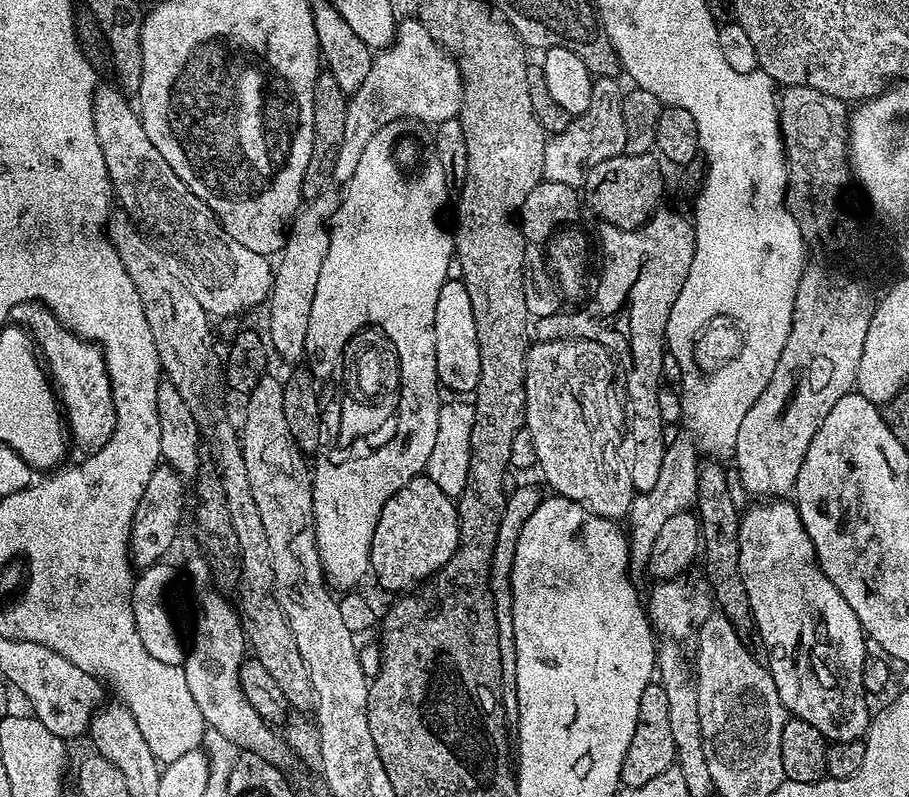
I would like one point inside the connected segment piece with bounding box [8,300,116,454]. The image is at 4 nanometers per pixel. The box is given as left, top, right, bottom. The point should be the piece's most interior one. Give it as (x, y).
(85, 393)

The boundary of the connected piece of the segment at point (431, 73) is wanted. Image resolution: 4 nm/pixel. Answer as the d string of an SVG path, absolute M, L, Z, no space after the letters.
M419 18L401 19L396 25L396 36L387 48L381 48L372 57L370 74L358 90L348 96L346 134L334 162L333 177L347 182L358 167L358 158L366 150L370 138L395 120L421 120L435 126L460 115L464 83L460 67L439 42L430 36Z

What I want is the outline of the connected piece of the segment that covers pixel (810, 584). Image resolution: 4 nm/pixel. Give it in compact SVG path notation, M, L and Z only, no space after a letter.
M772 498L767 502L753 504L756 505L749 512L745 511L740 517L738 558L740 559L742 582L746 586L746 598L750 598L750 610L754 614L756 636L758 641L760 640L761 646L764 647L765 654L768 655L766 667L768 673L774 678L774 686L778 686L778 698L782 698L782 706L787 710L789 717L802 722L810 722L810 726L815 726L823 734L825 740L837 744L860 740L867 733L870 723L870 711L868 712L870 697L862 686L862 666L866 655L866 649L864 649L866 637L864 628L858 622L858 614L854 614L854 610L850 610L850 602L846 602L846 598L842 598L842 594L838 594L838 586L834 586L834 582L830 582L830 578L826 578L826 574L816 563L816 551L795 503L788 498Z

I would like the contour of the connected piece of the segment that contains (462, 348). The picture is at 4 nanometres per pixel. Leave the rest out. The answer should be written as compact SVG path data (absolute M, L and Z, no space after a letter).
M445 280L442 290L438 290L438 307L434 310L434 354L436 355L436 379L441 389L452 391L452 394L464 394L460 392L475 393L478 386L478 374L480 373L480 359L478 358L478 342L474 330L474 309L470 306L470 294L466 294L466 286L463 280Z

